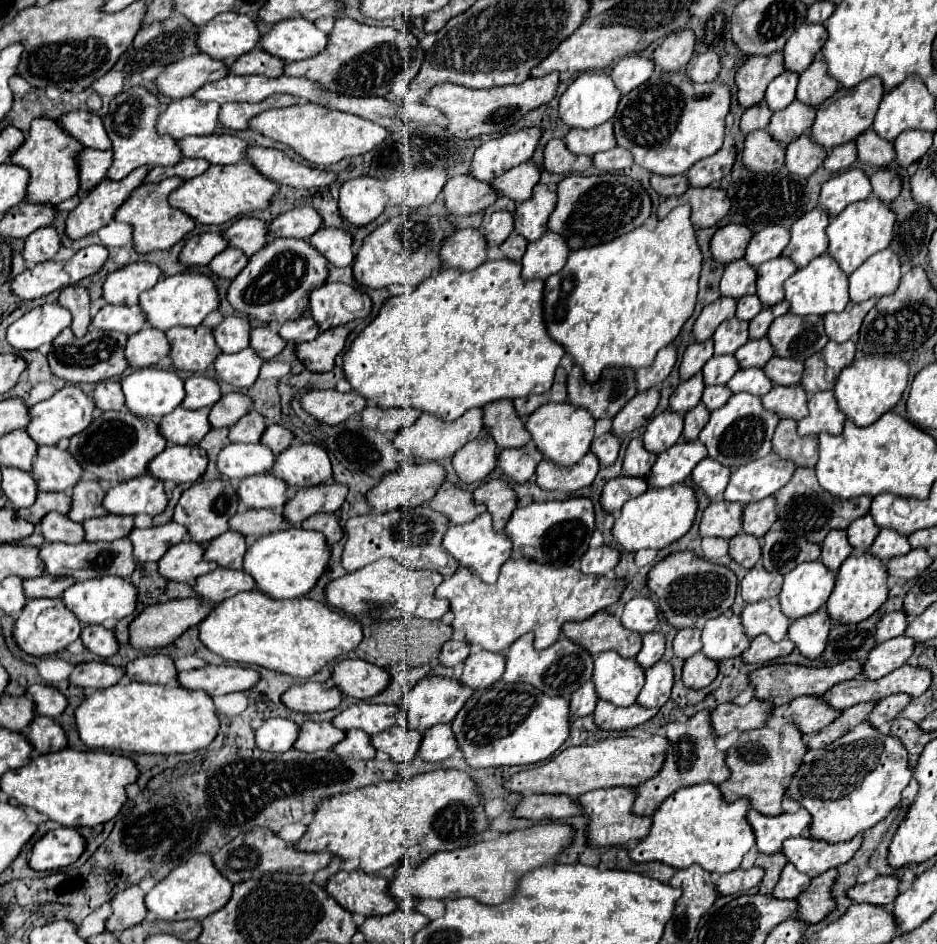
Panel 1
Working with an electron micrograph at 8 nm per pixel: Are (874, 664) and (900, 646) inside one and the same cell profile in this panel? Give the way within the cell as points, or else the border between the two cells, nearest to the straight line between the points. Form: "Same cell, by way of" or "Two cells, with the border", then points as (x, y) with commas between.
Same cell, by way of (897, 645)

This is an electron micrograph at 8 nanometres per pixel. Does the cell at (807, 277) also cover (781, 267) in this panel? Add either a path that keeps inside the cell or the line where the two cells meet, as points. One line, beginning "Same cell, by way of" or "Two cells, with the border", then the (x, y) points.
Two cells, with the border (784, 300), (783, 283), (798, 268)

